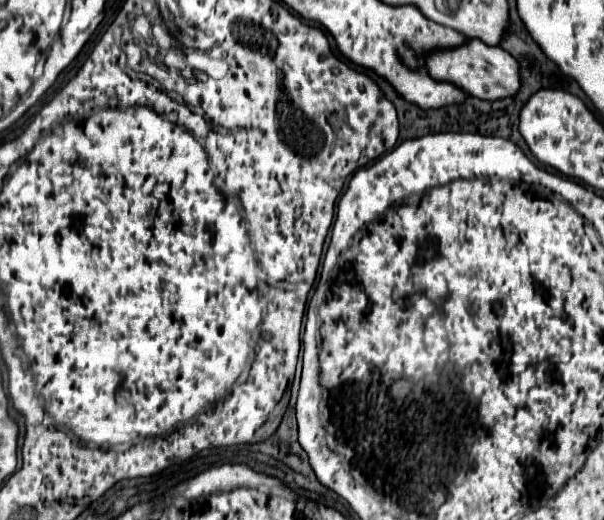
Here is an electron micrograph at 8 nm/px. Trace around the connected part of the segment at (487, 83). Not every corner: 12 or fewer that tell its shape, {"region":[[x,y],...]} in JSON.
{"region":[[469,40],[429,54],[435,80],[481,100],[521,88],[517,60]]}

